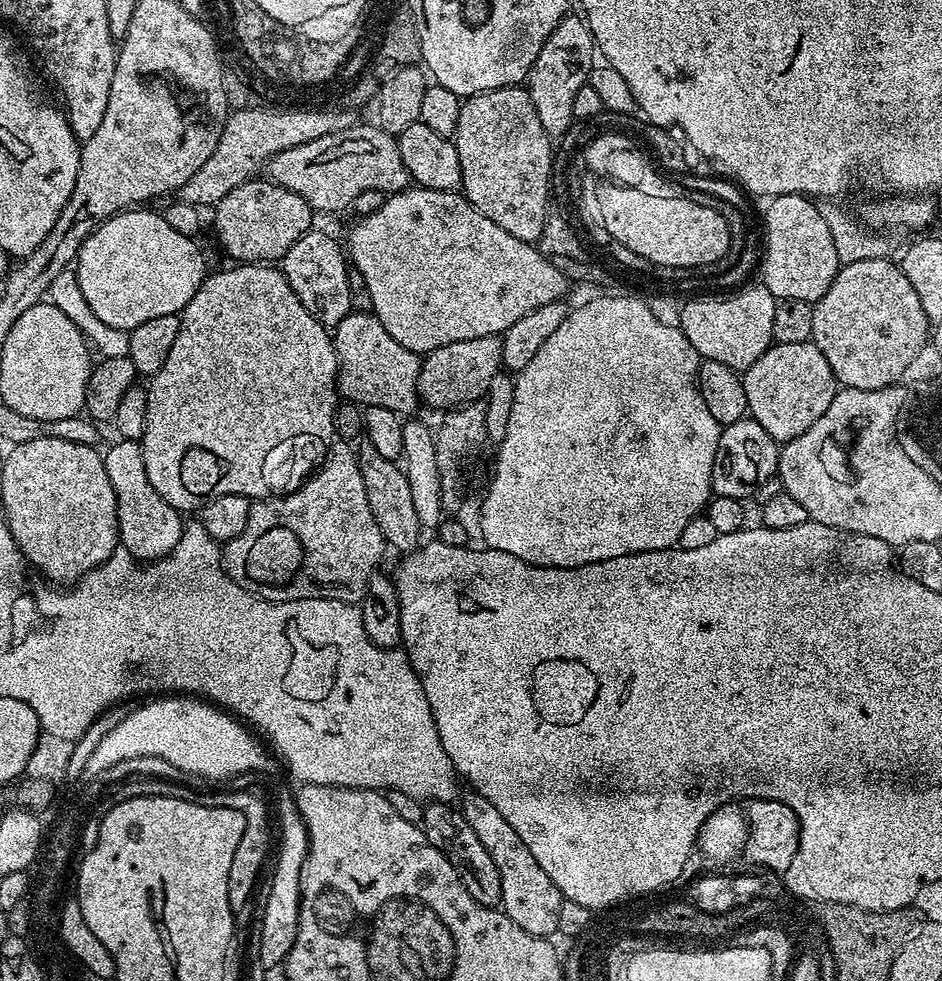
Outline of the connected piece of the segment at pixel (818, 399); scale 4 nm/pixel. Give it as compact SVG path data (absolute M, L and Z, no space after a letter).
M811 342L773 343L772 347L766 350L766 354L762 354L758 362L754 362L754 366L742 373L742 379L751 419L756 420L758 426L762 426L762 430L766 430L766 434L770 434L770 438L777 442L793 440L798 438L798 434L810 430L810 426L814 426L814 422L818 422L818 418L826 414L826 406L830 406L838 391L836 376L830 370L830 362L826 362L822 350L818 350L818 346Z

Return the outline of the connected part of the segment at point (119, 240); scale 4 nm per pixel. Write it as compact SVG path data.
M124 210L115 216L111 216L105 224L101 224L99 228L94 229L84 244L80 247L80 251L76 253L74 261L74 272L76 268L76 284L80 287L80 292L84 295L84 300L88 303L88 308L105 324L108 328L124 328L123 330L131 330L142 326L142 322L150 322L150 318L162 318L166 314L179 314L183 312L184 307L190 302L190 298L194 298L194 294L198 290L198 286L204 281L206 269L204 269L204 256L200 253L200 248L196 245L197 241L191 236L183 236L178 234L178 230L173 230L166 222L166 218L159 211L144 212L148 210Z

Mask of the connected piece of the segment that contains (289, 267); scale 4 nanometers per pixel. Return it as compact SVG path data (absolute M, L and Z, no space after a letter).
M308 231L305 236L298 238L298 242L294 242L294 246L290 246L290 250L286 250L282 271L294 294L298 294L302 306L306 306L310 314L314 314L316 321L332 330L342 322L342 318L346 318L354 310L350 302L348 281L350 264L346 259L345 249L336 245L334 237L316 231Z

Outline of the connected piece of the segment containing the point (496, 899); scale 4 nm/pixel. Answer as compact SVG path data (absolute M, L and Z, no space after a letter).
M424 804L424 836L454 866L458 878L462 878L462 886L470 893L470 898L487 908L500 908L502 898L502 878L498 874L498 866L494 866L494 858L490 858L490 850L482 846L478 834L474 834L474 826L466 822L463 811L451 804Z

